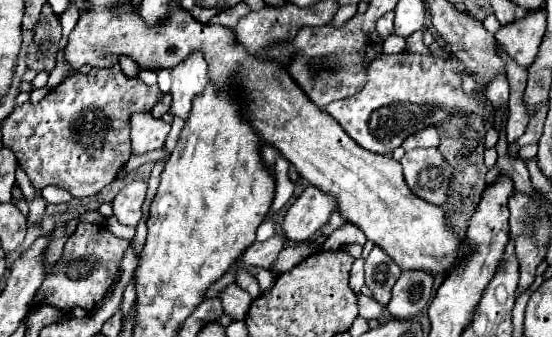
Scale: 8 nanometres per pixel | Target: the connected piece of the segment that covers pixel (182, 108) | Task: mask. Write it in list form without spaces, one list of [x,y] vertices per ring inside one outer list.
[[[191,54],[185,62],[175,66],[171,70],[171,74],[173,74],[173,84],[171,84],[173,104],[171,104],[169,112],[175,118],[187,120],[193,98],[197,94],[201,94],[205,90],[205,86],[209,84],[207,62],[203,60],[201,54]]]

